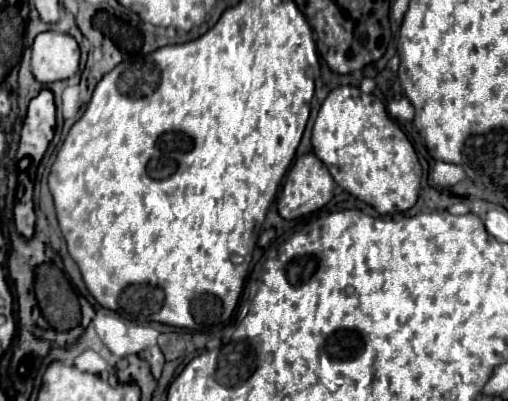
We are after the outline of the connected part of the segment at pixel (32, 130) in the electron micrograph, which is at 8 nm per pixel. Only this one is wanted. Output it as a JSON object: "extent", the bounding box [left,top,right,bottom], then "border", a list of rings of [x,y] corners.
{"extent":[16,89,56,163],"border":[[[42,89],[38,97],[34,97],[28,105],[28,115],[23,121],[22,137],[20,137],[16,158],[30,157],[32,163],[38,163],[54,137],[54,119],[56,107],[54,97],[48,89]]]}

